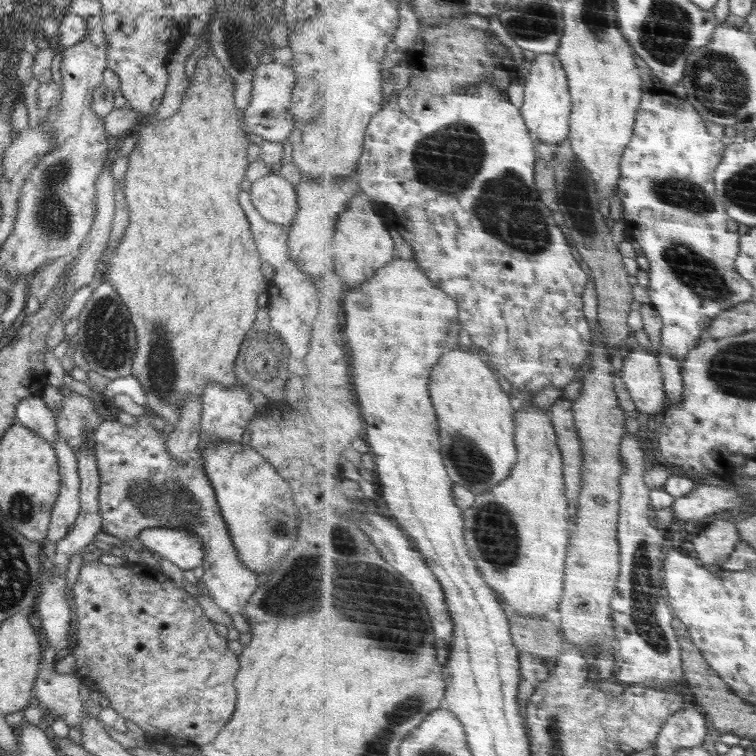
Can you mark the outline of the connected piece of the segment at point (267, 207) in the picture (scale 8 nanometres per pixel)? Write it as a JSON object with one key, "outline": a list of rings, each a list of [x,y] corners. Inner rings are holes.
{"outline":[[[277,169],[251,184],[248,190],[256,210],[267,222],[290,227],[299,206],[292,179],[287,180]]]}

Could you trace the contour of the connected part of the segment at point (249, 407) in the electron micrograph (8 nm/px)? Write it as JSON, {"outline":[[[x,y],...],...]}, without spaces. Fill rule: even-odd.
{"outline":[[[208,383],[201,394],[201,433],[202,437],[197,446],[197,456],[202,464],[204,462],[203,453],[204,449],[214,441],[232,441],[240,443],[242,434],[248,428],[249,422],[255,417],[257,413],[256,407],[250,403],[249,393],[243,389],[242,384],[234,385],[226,388],[218,383]]]}

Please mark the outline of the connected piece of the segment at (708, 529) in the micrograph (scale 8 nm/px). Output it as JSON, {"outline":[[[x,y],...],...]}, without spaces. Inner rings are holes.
{"outline":[[[715,520],[691,537],[695,550],[704,563],[722,566],[743,542],[739,525],[728,520]]]}

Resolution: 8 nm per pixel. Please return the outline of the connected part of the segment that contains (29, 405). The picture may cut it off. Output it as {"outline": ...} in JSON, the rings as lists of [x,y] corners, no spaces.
{"outline":[[[29,396],[20,400],[16,405],[15,415],[18,423],[33,430],[53,446],[55,436],[58,435],[56,416],[40,396]]]}

